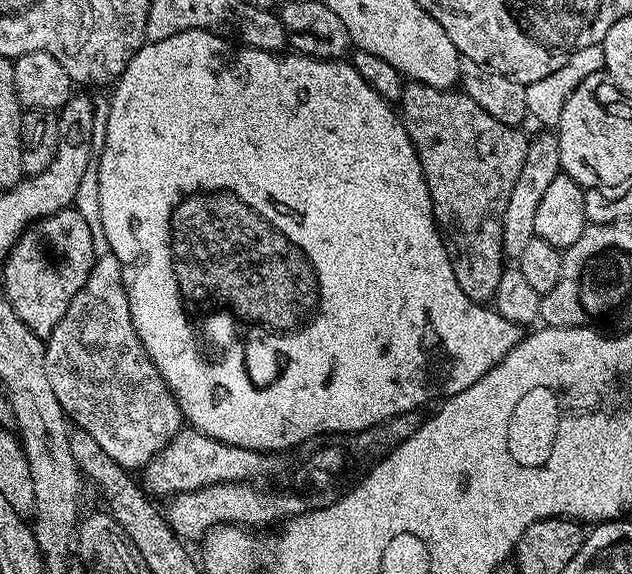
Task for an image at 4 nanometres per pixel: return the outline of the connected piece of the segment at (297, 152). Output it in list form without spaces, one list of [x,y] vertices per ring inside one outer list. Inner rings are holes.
[[[183,31],[174,37],[166,37],[166,41],[145,42],[144,46],[134,53],[134,57],[126,65],[126,69],[120,74],[114,84],[116,92],[112,95],[112,104],[108,107],[108,120],[102,123],[102,139],[104,135],[104,148],[99,148],[98,162],[98,193],[102,205],[102,229],[106,229],[106,241],[110,254],[118,257],[122,265],[122,273],[128,289],[130,301],[130,317],[134,321],[134,329],[142,341],[148,356],[154,361],[154,365],[162,373],[166,385],[172,390],[172,396],[178,401],[180,411],[185,420],[195,430],[212,439],[222,441],[226,445],[234,445],[251,451],[263,451],[265,453],[284,453],[287,447],[296,447],[315,435],[328,437],[331,431],[339,433],[351,433],[364,431],[367,427],[377,427],[380,423],[394,418],[396,415],[405,415],[408,411],[423,408],[423,403],[431,399],[443,400],[450,395],[462,393],[462,389],[470,389],[478,377],[490,373],[514,345],[518,345],[522,338],[522,328],[516,323],[506,321],[491,306],[476,303],[466,293],[462,293],[462,285],[458,285],[458,277],[454,277],[454,269],[450,265],[448,250],[444,247],[444,238],[441,237],[436,225],[436,218],[432,212],[432,198],[430,189],[424,180],[422,165],[416,156],[416,147],[410,141],[400,116],[394,110],[393,104],[384,99],[352,68],[351,62],[337,61],[335,59],[312,59],[309,55],[299,53],[273,53],[271,51],[259,51],[253,47],[241,47],[233,45],[227,39],[218,37],[209,31]]]

